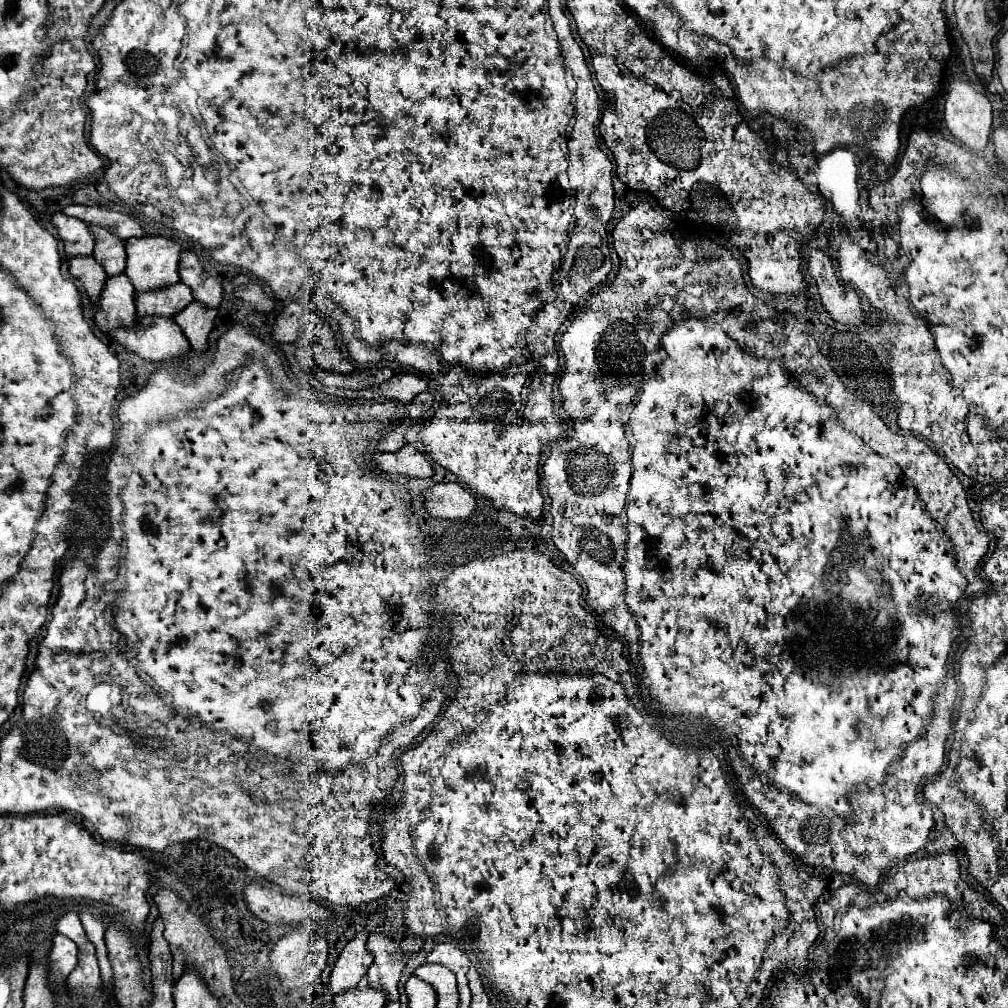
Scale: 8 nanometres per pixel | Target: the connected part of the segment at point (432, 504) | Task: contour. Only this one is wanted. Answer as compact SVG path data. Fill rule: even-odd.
M435 484L425 492L425 500L431 516L445 516L453 510L453 520L465 520L477 510L475 496L459 484Z

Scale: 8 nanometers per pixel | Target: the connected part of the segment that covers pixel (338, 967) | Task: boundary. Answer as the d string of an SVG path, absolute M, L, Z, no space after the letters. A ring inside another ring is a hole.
M357 934L339 954L329 978L329 990L337 994L355 988L371 964L373 954L367 950L367 934Z

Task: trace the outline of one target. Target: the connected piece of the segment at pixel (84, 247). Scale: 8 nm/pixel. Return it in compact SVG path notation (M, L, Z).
M57 212L57 214L53 214L53 224L59 230L59 238L65 244L67 256L93 254L95 238L83 220L77 220L77 218L65 216L63 212Z

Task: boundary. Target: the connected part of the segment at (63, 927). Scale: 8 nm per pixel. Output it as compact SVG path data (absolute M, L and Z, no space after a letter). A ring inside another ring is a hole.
M65 912L63 916L59 916L59 920L55 924L55 930L59 934L67 936L69 940L73 940L79 946L79 950L83 950L83 952L85 952L85 948L91 948L91 942L87 940L85 930L81 926L81 920L75 912Z

